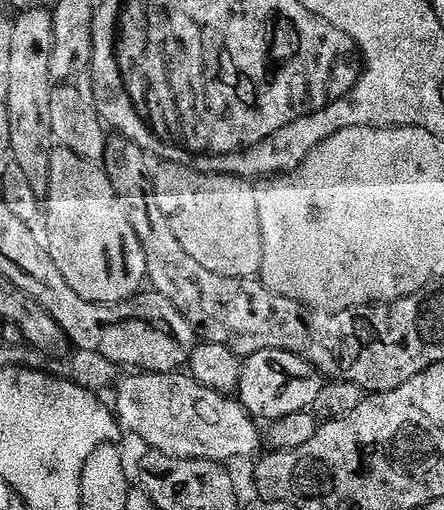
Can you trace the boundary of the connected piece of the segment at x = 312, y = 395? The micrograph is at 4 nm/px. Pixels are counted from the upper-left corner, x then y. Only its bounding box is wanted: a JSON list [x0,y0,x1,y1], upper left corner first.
[240,350,326,422]

